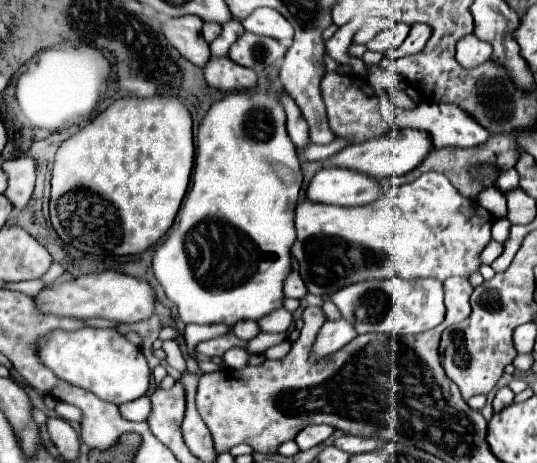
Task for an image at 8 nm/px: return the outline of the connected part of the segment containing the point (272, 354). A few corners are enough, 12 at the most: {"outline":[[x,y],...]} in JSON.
{"outline":[[291,342],[281,344],[269,348],[265,358],[279,360],[291,350]]}

